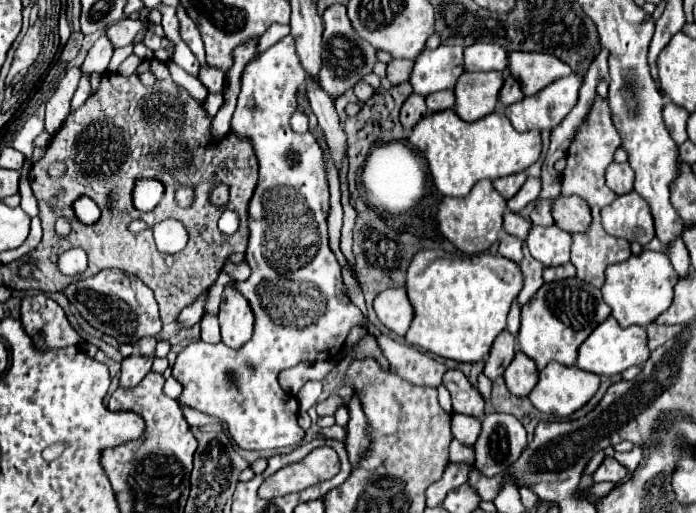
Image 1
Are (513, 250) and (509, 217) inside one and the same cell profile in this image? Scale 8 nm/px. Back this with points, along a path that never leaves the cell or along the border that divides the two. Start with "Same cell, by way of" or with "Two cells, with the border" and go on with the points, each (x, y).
Two cells, with the border (503, 233), (510, 233), (512, 236), (516, 236), (516, 238), (521, 238), (524, 241)

